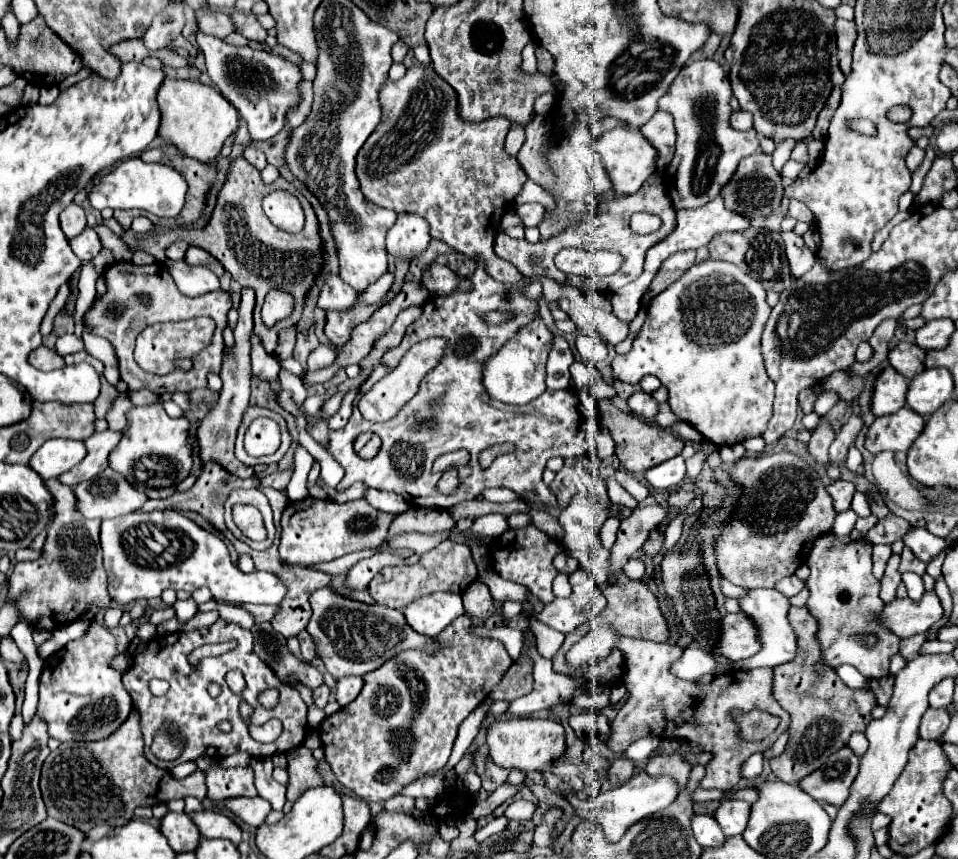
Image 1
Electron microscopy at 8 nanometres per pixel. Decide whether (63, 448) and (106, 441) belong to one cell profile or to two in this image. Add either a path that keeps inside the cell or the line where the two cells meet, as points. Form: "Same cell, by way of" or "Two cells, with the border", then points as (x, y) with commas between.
Two cells, with the border (58, 478), (62, 473), (69, 471), (84, 459), (87, 453), (84, 442)

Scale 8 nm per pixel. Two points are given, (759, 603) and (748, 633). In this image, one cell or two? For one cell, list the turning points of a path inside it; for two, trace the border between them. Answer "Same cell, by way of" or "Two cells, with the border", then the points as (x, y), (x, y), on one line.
Two cells, with the border (741, 612), (746, 613), (748, 617), (751, 617), (756, 622), (756, 625), (759, 625), (760, 643), (762, 643), (762, 650), (759, 653), (744, 660)

